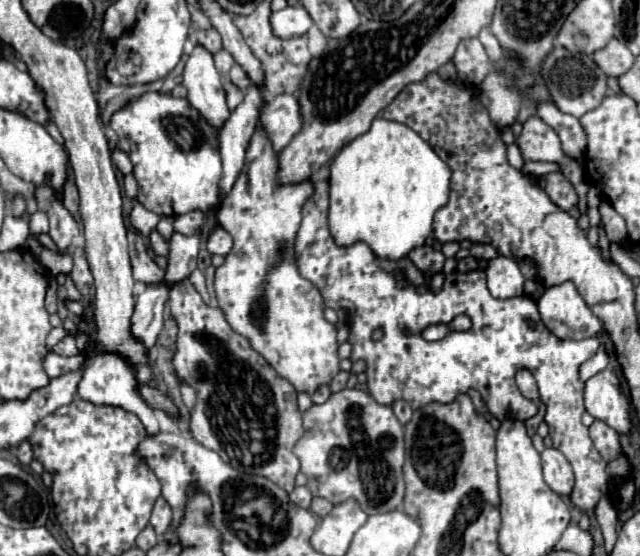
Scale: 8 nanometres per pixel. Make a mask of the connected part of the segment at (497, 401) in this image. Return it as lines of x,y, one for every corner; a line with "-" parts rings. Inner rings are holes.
315,182
315,194
303,208
303,222
295,242
297,268
301,276
321,288
323,300
329,308
347,310
351,322
349,342
353,344
351,360
367,360
367,388
371,396
385,406
403,398
413,410
417,410
421,404
433,400
441,404
453,402
457,394
477,388
489,412
499,420
507,416
527,420
537,414
537,406
521,396
515,384
515,374
521,368
529,370
537,380
545,404
545,422
549,424
553,446
561,450
573,466
575,486
569,500
579,510
593,510
601,496
607,494
607,462
593,446
589,430
581,424
581,414
585,412
585,384
579,380
579,366
599,350
599,340
595,336
585,340
557,338
541,322
537,304
531,296
507,300
493,298
481,270
447,274
439,294
433,294
431,290
417,292
417,286
423,284
423,276
409,258
399,262
381,260
363,242
347,248
333,242
327,228
327,192
327,182
-
395,270
405,274
405,288
397,286
397,278
393,276
-
459,314
469,316
473,322
467,332
449,332
449,336
437,342
421,338
421,332
427,326
451,322
-
531,320
537,322
535,330
529,330
-
375,330
383,330
383,340
371,340

